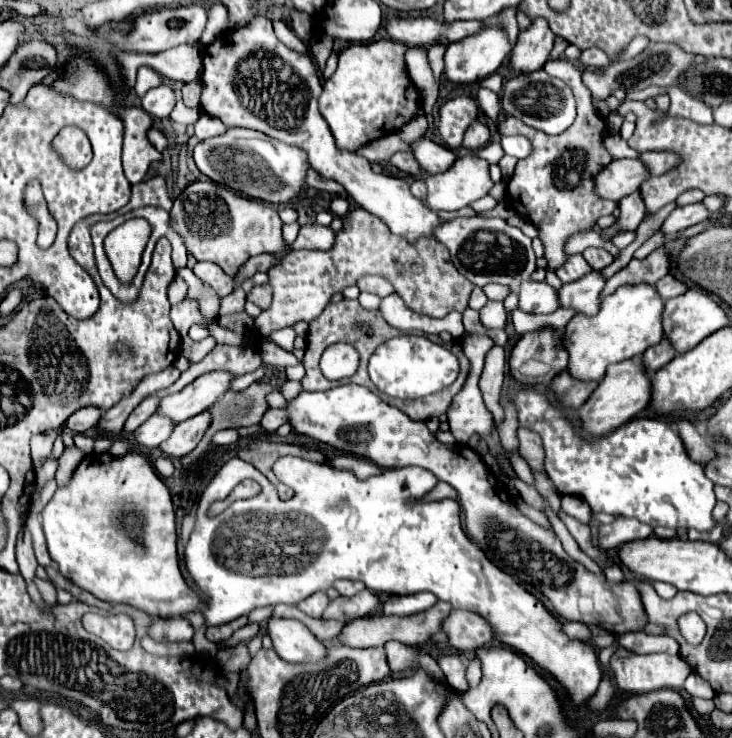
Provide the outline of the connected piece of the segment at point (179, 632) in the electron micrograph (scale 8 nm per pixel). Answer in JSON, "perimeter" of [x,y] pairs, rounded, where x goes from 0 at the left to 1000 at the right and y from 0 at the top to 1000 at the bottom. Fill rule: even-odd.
{"perimeter":[[[212,836],[201,852],[201,860],[209,869],[261,869],[264,850],[250,841],[220,841]]]}

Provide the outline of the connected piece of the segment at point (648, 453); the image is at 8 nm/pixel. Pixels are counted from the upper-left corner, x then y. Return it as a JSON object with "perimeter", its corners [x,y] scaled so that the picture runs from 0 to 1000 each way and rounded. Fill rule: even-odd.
{"perimeter":[[[712,524],[704,535],[709,576],[739,589],[745,625],[742,636],[766,671],[799,673],[810,695],[865,701],[889,714],[917,717],[977,717],[971,692],[977,668],[960,633],[941,622],[930,592],[903,568],[862,568],[835,589],[813,598],[794,595],[783,576],[758,554],[745,533]]]}

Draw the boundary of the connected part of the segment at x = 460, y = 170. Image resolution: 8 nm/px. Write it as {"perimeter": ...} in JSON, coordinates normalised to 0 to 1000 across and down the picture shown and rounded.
{"perimeter":[[[638,207],[627,213],[619,226],[608,234],[600,237],[583,237],[581,240],[586,264],[583,264],[583,278],[592,286],[624,286],[630,280],[638,280],[643,272],[652,272],[668,262],[673,253],[673,245],[668,240],[668,221],[660,218],[657,213],[649,213],[649,207]]]}

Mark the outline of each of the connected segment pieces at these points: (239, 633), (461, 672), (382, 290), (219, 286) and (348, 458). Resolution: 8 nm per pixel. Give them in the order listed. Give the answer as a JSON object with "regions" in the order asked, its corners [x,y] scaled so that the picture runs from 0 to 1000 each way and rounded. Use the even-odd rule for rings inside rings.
{"regions":[[[[337,844],[335,850],[324,852],[324,855],[318,858],[318,863],[309,867],[307,871],[311,875],[320,875],[328,869],[340,869],[340,866],[346,866],[351,858],[354,858],[354,844]]],[[[611,888],[611,890],[600,893],[600,904],[608,912],[608,917],[619,934],[630,938],[639,935],[641,928],[635,920],[635,907],[638,907],[635,896],[630,896],[624,888]]],[[[496,375],[496,378],[488,383],[488,389],[490,389],[493,394],[512,397],[512,400],[520,402],[520,405],[537,397],[537,389],[531,386],[531,381],[520,378],[520,375]]],[[[266,356],[264,370],[280,383],[286,386],[299,402],[313,400],[321,392],[321,381],[318,375],[313,375],[299,359],[294,356]]],[[[463,617],[455,622],[455,630],[463,630],[463,636],[474,636],[474,638],[485,641],[485,646],[493,652],[520,641],[520,636],[512,627],[507,627],[504,622],[493,622],[493,619],[482,619],[482,617]]]]}

